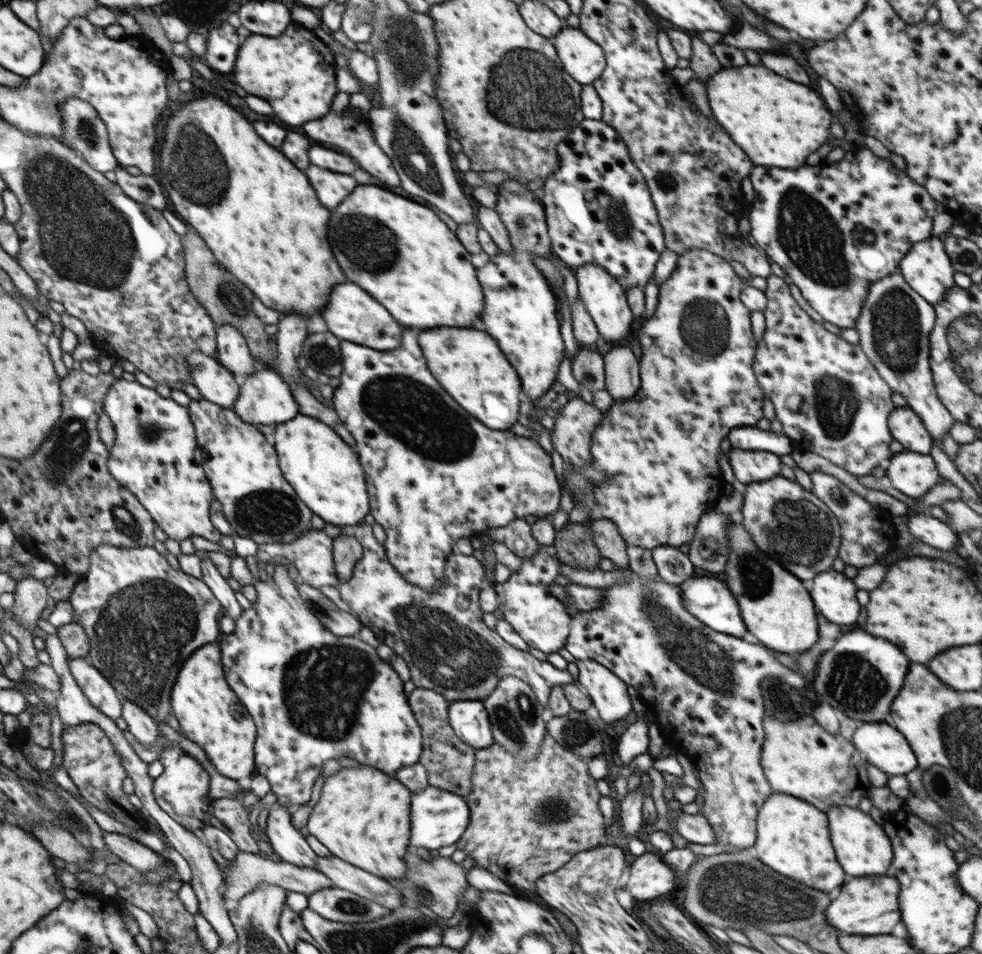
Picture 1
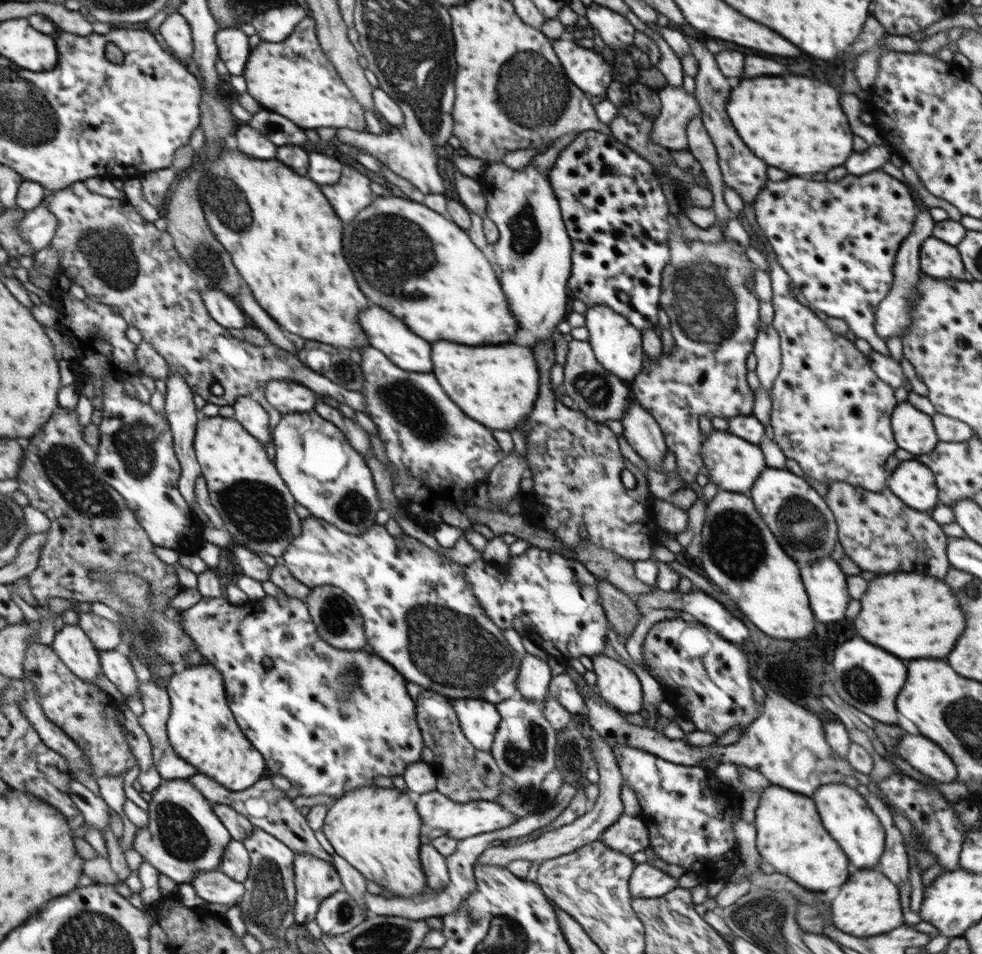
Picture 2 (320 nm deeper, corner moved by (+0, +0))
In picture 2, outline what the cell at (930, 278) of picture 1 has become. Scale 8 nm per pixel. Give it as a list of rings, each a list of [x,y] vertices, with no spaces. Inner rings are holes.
[[[928,237],[920,247],[921,272],[936,280],[963,279],[964,268],[957,246]]]

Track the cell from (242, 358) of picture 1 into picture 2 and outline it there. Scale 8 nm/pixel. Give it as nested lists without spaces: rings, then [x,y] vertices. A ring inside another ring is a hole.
[[[202,288],[200,297],[210,317],[226,329],[244,330],[246,328],[246,316],[238,306],[235,298],[230,298],[226,293],[216,288]]]

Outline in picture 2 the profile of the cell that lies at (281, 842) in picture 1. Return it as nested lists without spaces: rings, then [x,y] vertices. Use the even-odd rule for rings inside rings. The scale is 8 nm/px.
[[[304,853],[295,854],[294,872],[297,890],[294,921],[296,924],[306,926],[307,923],[315,921],[316,914],[323,900],[332,896],[335,892],[342,890],[341,878],[334,864],[326,860],[320,860],[318,856]]]

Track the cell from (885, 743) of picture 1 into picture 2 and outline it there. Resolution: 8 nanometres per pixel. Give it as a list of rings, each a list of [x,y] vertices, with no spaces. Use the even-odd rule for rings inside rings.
[[[905,733],[895,752],[925,776],[940,783],[956,781],[956,765],[938,744],[924,735]]]

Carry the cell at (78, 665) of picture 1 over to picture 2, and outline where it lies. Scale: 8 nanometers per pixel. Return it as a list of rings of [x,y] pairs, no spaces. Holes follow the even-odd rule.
[[[64,625],[56,631],[51,647],[74,675],[98,686],[97,674],[101,672],[99,650],[80,625]]]

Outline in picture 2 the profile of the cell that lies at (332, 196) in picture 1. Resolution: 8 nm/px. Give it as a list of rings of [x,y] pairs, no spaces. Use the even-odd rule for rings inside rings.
[[[350,166],[342,168],[342,178],[338,184],[322,186],[322,192],[330,200],[342,222],[352,222],[354,216],[374,200],[370,180]]]

